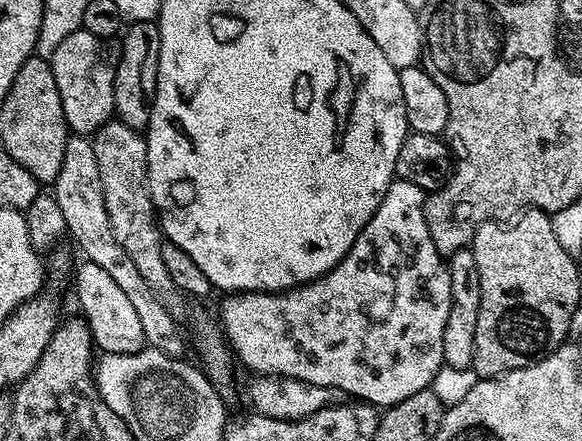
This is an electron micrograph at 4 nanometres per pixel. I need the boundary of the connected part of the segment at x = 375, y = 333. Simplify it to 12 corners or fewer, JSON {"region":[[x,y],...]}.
{"region":[[393,179],[326,276],[234,293],[253,374],[396,405],[445,365],[452,292]]}

